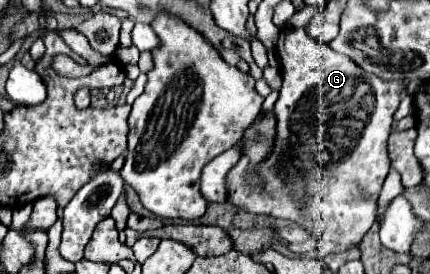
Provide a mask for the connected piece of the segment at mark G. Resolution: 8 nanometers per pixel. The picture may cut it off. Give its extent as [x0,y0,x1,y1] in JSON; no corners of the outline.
[228,28,404,254]

